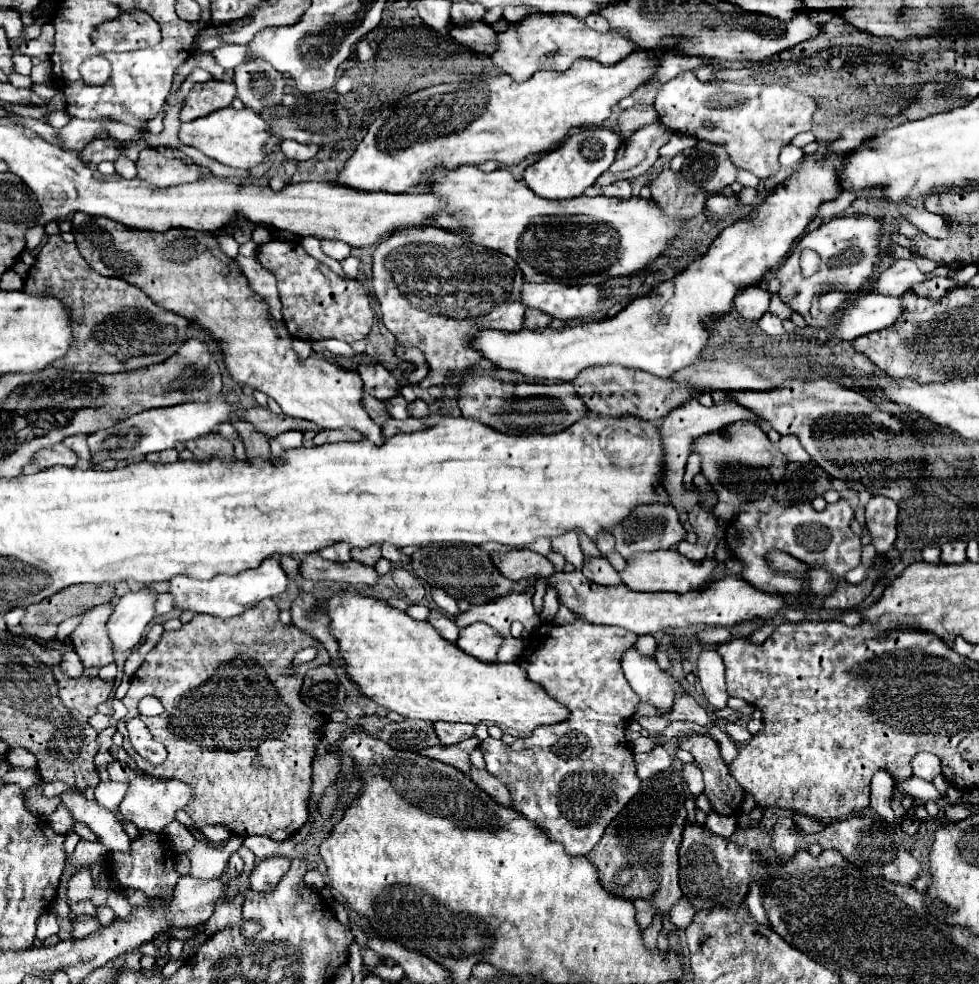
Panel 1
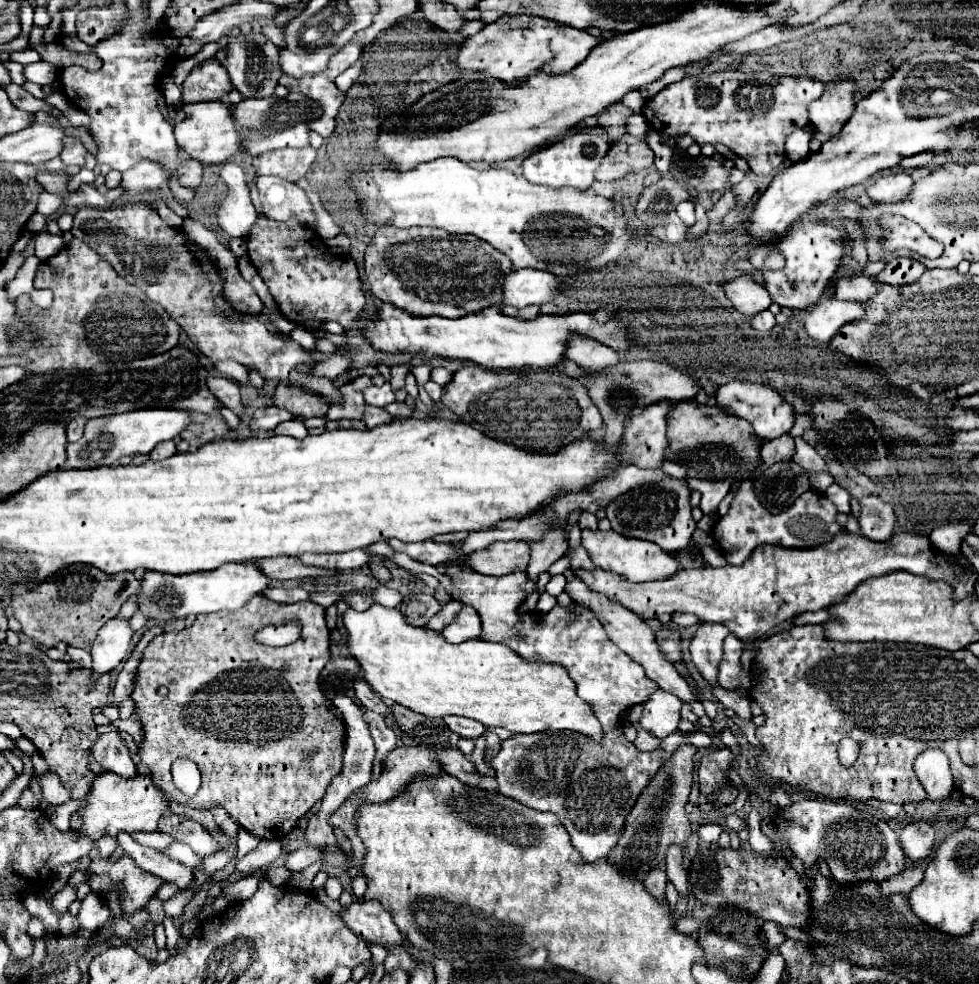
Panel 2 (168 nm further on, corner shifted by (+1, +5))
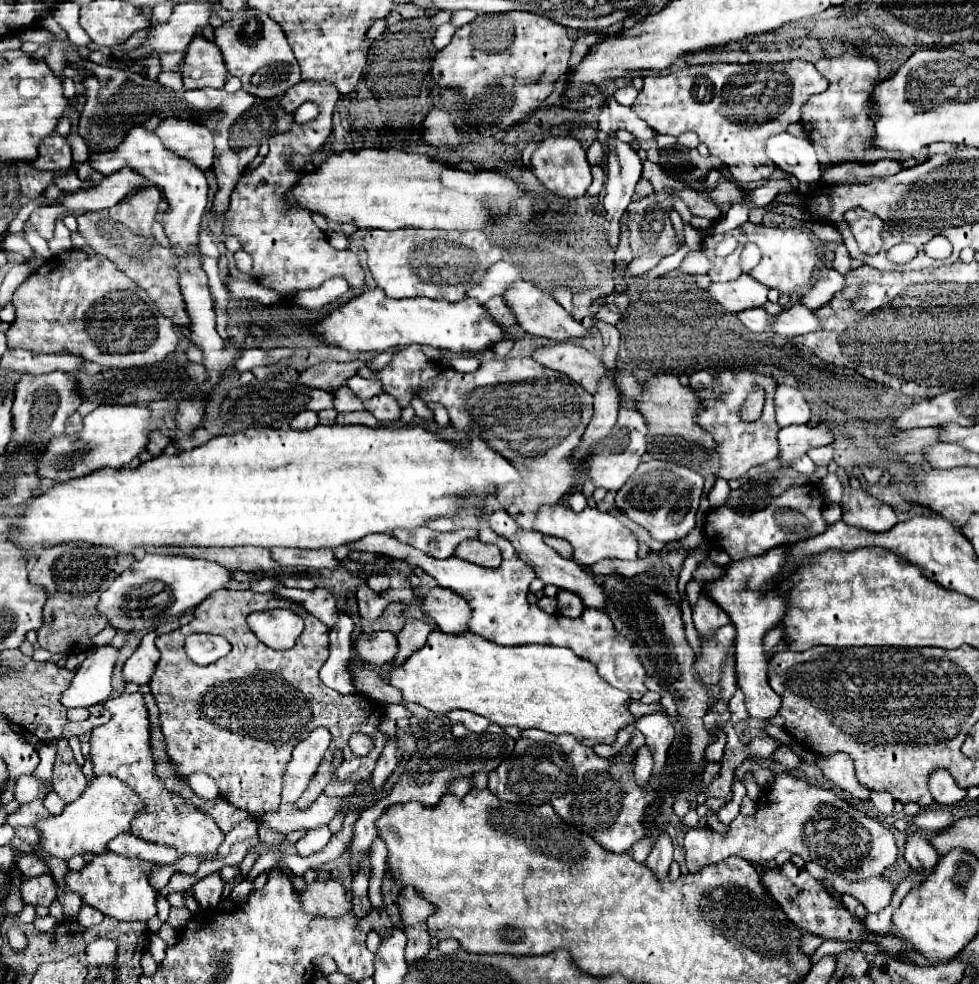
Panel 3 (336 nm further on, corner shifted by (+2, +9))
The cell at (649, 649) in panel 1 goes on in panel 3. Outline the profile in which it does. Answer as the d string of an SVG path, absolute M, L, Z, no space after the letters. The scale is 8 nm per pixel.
M497 511L493 517L491 517L491 529L509 539L515 549L519 549L519 555L523 557L523 561L527 561L527 565L531 565L537 573L539 579L543 579L545 585L555 585L559 589L565 589L565 591L571 591L575 595L581 597L583 605L589 607L589 609L597 609L597 611L605 611L605 603L607 603L607 593L601 585L601 581L597 581L597 577L593 577L587 569L583 569L579 563L571 561L571 559L563 559L559 553L555 553L551 547L547 547L543 543L543 535L537 533L537 531L525 531L521 529L519 525L515 525L515 521L505 513L505 511Z

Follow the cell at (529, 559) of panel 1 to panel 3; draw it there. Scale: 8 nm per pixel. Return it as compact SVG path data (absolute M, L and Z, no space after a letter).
M465 541L455 551L455 557L481 565L481 567L499 567L501 565L501 551L495 545L481 543L481 541Z

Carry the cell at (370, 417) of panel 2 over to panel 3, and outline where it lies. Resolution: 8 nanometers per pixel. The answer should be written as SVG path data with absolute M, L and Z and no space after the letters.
M347 386L340 387L333 395L335 397L333 405L338 412L365 411L363 401Z

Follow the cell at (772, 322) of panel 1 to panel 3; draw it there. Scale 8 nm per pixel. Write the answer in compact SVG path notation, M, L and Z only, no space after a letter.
M763 307L741 311L741 313L737 313L737 317L753 333L763 333L769 327L769 313Z

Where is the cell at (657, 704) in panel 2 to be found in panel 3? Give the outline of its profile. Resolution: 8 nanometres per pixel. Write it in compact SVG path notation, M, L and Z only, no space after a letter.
M655 711L651 715L639 717L635 721L635 727L647 737L647 747L651 749L653 759L655 759L653 775L659 775L659 771L663 769L665 759L667 759L667 749L675 737L671 717L667 715L667 711Z

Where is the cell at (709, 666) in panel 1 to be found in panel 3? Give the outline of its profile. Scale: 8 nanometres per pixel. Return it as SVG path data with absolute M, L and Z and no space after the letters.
M699 597L697 605L693 609L693 625L695 625L699 637L709 637L727 623L729 623L727 613L723 613L721 609L715 609L715 605L711 605L711 601L703 601L703 597Z

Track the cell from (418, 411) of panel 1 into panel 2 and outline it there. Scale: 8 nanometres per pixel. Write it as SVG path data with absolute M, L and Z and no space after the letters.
M394 401L392 405L386 405L384 409L386 409L394 419L408 419L408 417L412 417L412 409L410 409L406 403Z

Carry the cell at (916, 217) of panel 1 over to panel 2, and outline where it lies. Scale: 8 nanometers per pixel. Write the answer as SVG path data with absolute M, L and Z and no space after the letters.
M892 173L872 181L866 187L866 193L874 201L902 201L912 189L912 177L908 173Z

